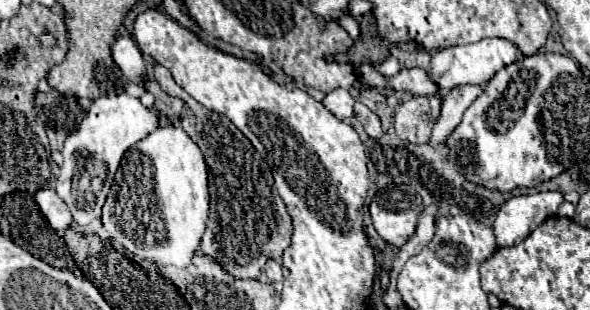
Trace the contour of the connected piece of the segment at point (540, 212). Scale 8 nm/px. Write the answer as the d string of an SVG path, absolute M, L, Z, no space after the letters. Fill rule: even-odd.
M538 192L530 196L514 196L500 208L494 220L496 244L500 248L522 242L532 230L536 230L548 216L556 216L562 204L560 192Z

